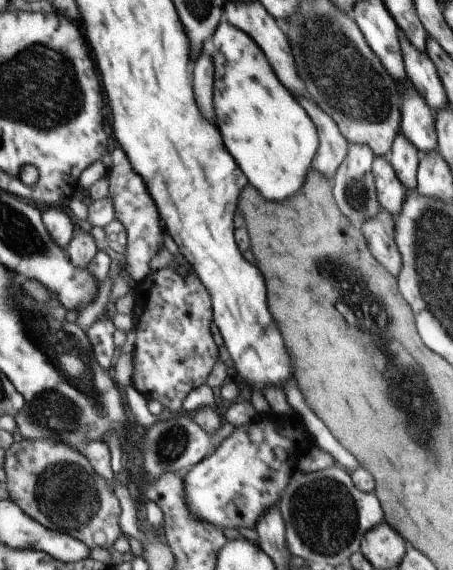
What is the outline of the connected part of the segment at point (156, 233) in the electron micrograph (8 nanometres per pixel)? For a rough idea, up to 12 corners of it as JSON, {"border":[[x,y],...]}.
{"border":[[111,151],[108,197],[126,233],[124,270],[151,272],[163,237],[143,181]]}

